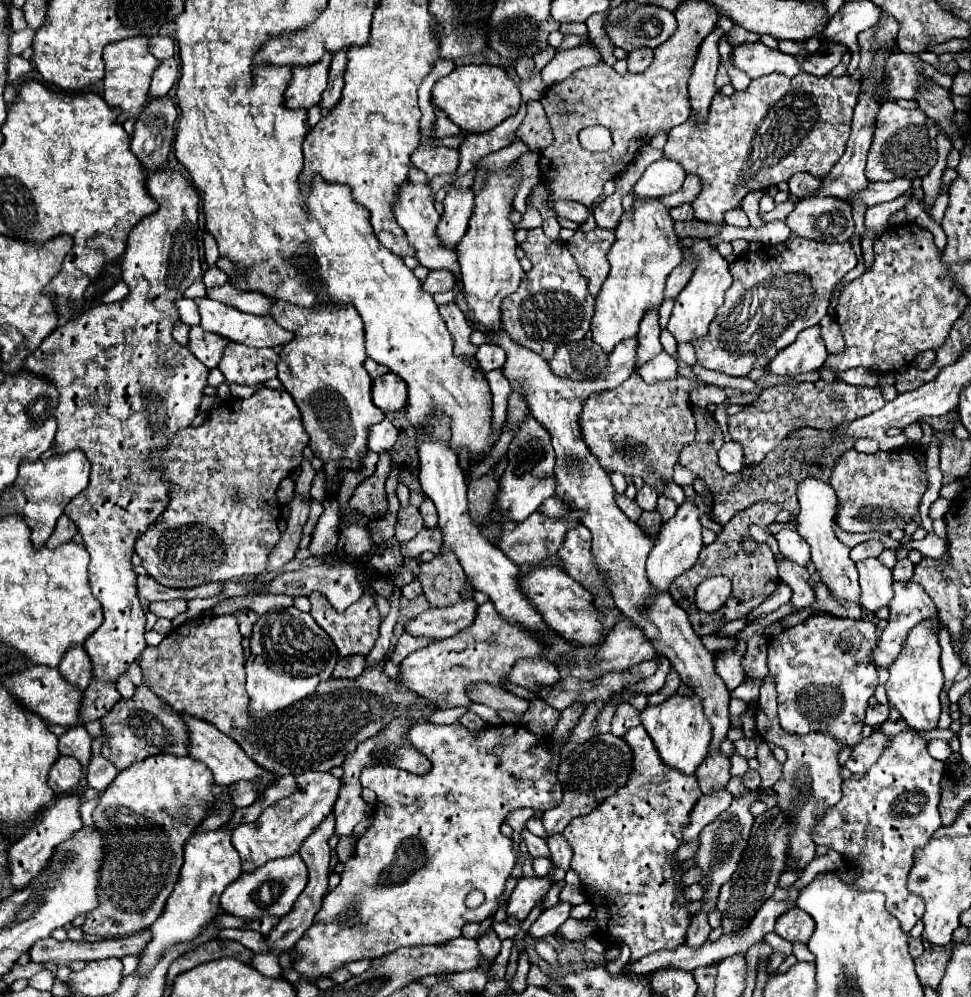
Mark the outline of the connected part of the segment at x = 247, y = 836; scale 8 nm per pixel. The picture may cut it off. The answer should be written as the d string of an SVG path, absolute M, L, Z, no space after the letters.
M306 771L296 777L298 791L290 797L280 799L276 805L270 805L262 811L262 815L252 823L242 823L232 833L232 845L240 853L242 871L252 873L260 865L276 859L288 857L300 849L300 845L320 827L320 823L332 813L334 803L338 799L338 791L342 787L340 779L330 773Z

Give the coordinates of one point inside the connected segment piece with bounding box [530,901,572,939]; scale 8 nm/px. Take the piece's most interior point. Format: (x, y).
(549, 920)

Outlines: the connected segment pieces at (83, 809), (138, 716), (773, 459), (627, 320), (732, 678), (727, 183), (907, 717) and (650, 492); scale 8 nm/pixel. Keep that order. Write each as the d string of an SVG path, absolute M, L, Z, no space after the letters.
M99 796L93 800L85 801L80 806L80 814L84 826L91 826L93 824L92 812L97 807Z
M144 681L140 687L136 687L132 699L120 699L102 717L102 729L106 733L106 743L102 745L102 757L112 761L120 771L130 767L134 761L142 761L158 753L170 753L180 757L190 753L188 725L182 721L180 713L172 711L168 703L156 697Z
M694 407L694 417L698 421L696 423L696 439L694 439L694 443L686 445L680 451L680 463L684 467L688 467L696 477L700 477L706 483L708 491L714 495L712 519L720 525L726 525L740 511L744 511L760 501L770 501L770 503L778 505L780 509L790 513L790 521L796 521L796 517L800 513L800 507L796 501L798 485L808 477L830 483L830 473L832 473L832 467L836 467L836 459L840 455L844 455L846 451L854 449L854 443L856 443L852 437L838 437L836 429L820 431L820 429L812 429L812 427L800 427L794 431L800 439L798 449L794 449L784 439L772 453L768 453L764 457L762 463L744 467L740 473L726 473L718 465L718 451L724 443L720 425L716 423L716 419L704 417L704 409Z
M636 199L632 213L622 215L616 227L616 243L608 251L610 275L596 297L596 313L590 323L592 339L610 355L614 347L636 337L638 325L650 309L658 309L664 301L664 279L682 263L680 239L674 233L672 217L658 199Z
M738 639L736 649L724 649L716 657L716 673L722 677L728 691L734 691L746 679L744 669L740 665L744 651L746 651L746 641Z
M772 73L752 79L748 89L736 91L732 97L716 93L710 105L708 121L704 125L696 125L692 119L688 119L668 133L668 141L664 145L664 155L668 159L680 161L686 173L698 175L702 181L702 191L692 201L694 217L704 223L722 223L722 215L730 209L736 209L750 191L764 191L780 181L788 181L800 171L814 177L826 177L844 153L850 135L852 109L858 103L858 95L860 81L852 79L850 75L812 77L808 73L800 73L796 79Z
M920 623L914 627L904 643L904 651L898 655L896 663L890 667L890 679L886 683L888 703L894 705L908 727L916 731L932 731L938 727L940 719L940 701L938 695L942 691L942 667L940 667L940 645L938 633L928 631L928 623Z
M644 485L644 487L638 491L635 501L644 511L654 511L654 509L656 509L656 499L658 499L656 489L652 489L650 485Z

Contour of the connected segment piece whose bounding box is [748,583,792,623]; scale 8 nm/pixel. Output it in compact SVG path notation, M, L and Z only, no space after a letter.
M780 583L778 587L776 587L776 591L760 605L760 607L756 607L752 613L750 613L750 619L748 619L748 623L752 623L756 617L760 617L760 615L764 615L764 613L770 613L770 611L776 611L780 605L784 605L784 603L788 603L792 599L792 589L790 587L786 587L786 583Z

